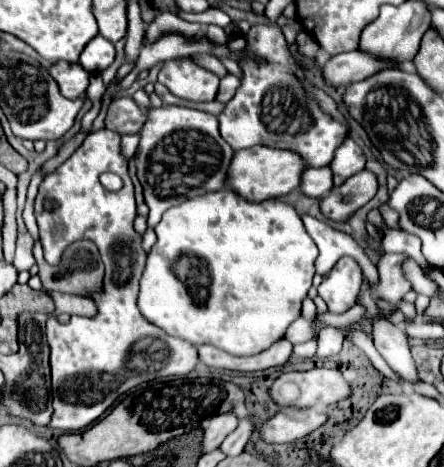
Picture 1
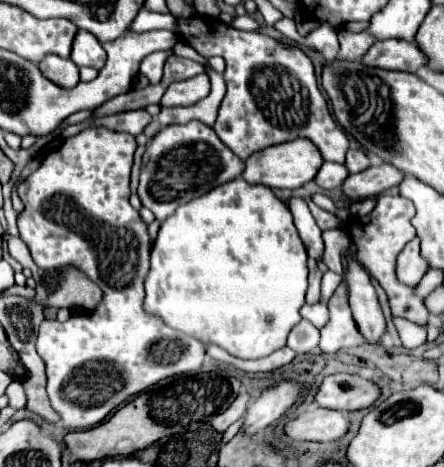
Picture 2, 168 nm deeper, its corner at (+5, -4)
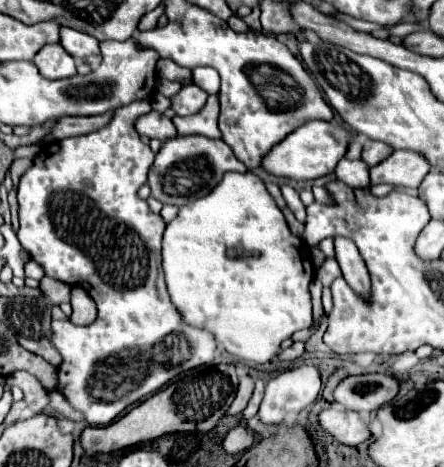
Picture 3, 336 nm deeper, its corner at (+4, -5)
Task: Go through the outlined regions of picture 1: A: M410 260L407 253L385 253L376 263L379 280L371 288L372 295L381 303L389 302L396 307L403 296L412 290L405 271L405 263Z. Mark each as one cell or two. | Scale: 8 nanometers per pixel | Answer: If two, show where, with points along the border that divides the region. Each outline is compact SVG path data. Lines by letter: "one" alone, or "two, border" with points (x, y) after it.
A: one

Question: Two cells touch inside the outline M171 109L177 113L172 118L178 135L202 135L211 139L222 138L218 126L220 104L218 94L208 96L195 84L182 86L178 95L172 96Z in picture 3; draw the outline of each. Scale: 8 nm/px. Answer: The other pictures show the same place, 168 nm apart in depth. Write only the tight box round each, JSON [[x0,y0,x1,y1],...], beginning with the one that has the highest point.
[[171,84,208,116],[172,94,222,139]]

